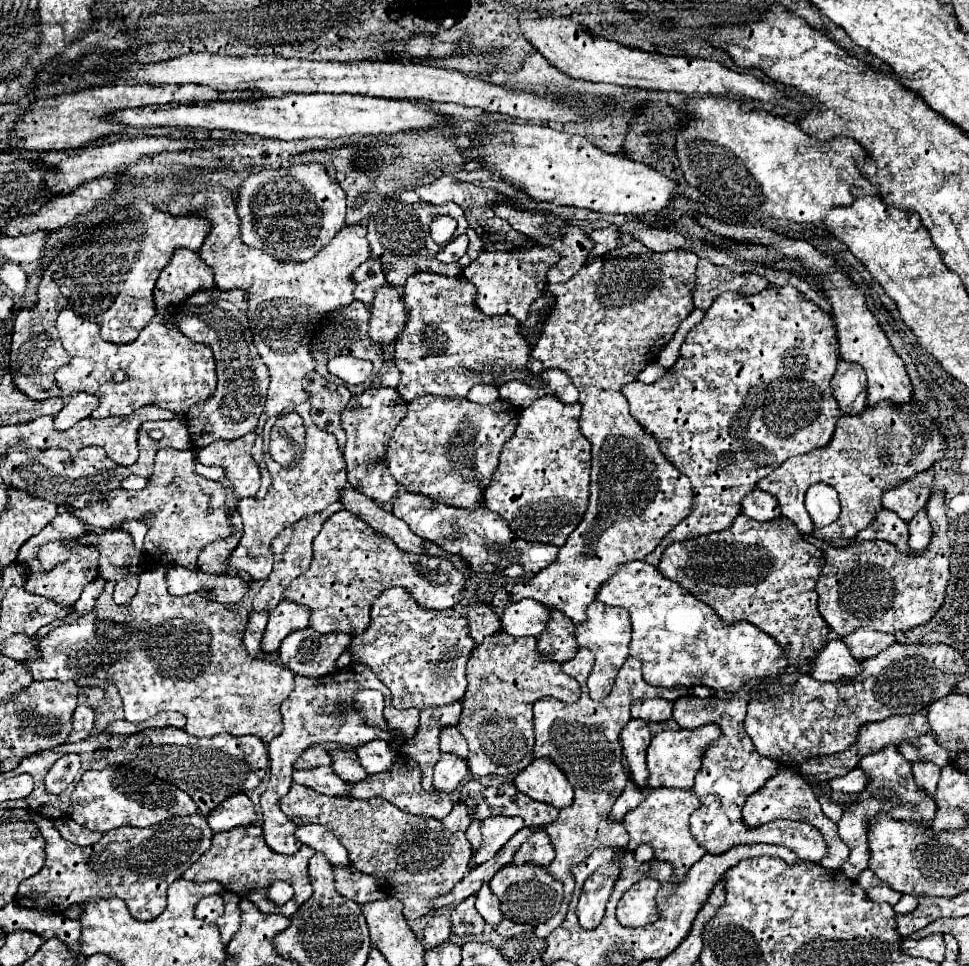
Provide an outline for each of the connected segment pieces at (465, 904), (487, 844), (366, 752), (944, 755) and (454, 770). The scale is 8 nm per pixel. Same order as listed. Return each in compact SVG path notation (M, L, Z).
M476 895L464 899L462 903L456 905L456 909L452 911L450 915L450 921L452 921L452 931L454 935L458 937L464 937L464 939L470 939L474 935L480 935L484 931L484 919L480 917L480 913L476 911L474 907L476 903Z
M488 817L488 819L484 819L482 821L484 847L478 849L478 853L472 857L472 865L470 867L476 867L476 865L488 861L490 857L494 857L498 853L498 849L512 835L516 835L522 827L524 827L522 817Z
M376 739L360 747L358 757L364 769L368 769L368 773L382 773L388 771L398 761L398 751L392 749L386 741Z
M926 734L926 737L919 737L914 741L914 745L900 745L898 749L904 757L908 757L910 763L914 761L934 761L940 767L948 765L948 751L944 751L940 745L936 745L936 741L932 739L932 735Z
M442 753L440 761L434 767L434 787L438 791L450 793L462 783L462 779L466 775L468 775L466 759L458 757L454 753Z

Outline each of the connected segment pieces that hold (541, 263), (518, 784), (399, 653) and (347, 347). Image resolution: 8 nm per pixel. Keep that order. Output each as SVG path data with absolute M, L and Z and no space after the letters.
M544 245L510 251L482 251L478 259L462 269L462 275L476 287L474 301L482 313L510 313L524 325L524 321L530 317L532 303L546 295L546 273L558 261L560 253Z
M550 757L534 759L522 773L512 779L512 783L520 793L558 809L572 803L572 785L556 767L556 763L550 761Z
M386 589L372 605L368 629L352 639L352 659L364 661L390 689L396 709L424 709L464 699L466 663L472 653L472 639L460 611L428 613L420 609L404 589Z
M354 301L352 305L344 307L344 309L338 309L336 313L330 313L322 323L320 323L320 329L316 333L316 337L312 339L312 355L316 357L316 371L330 383L338 383L342 385L342 379L334 377L328 373L326 365L332 357L336 355L352 355L352 357L358 357L358 359L368 359L374 363L376 369L382 367L384 363L384 351L382 351L382 345L380 343L374 343L370 337L368 337L368 323L370 323L370 313L368 313L368 307L362 303L362 301Z

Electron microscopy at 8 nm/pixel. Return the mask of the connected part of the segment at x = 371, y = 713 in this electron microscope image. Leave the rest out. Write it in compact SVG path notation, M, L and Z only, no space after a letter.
M362 691L356 693L356 707L364 713L364 721L372 727L384 729L384 697L378 691Z

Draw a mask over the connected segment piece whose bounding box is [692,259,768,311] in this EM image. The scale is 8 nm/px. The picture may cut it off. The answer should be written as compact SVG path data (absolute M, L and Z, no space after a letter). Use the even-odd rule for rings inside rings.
M700 259L696 269L696 287L692 291L692 301L696 309L706 311L714 303L714 299L726 291L754 295L764 291L766 287L768 283L762 277L756 277L754 273L748 277L734 275L728 269L716 267L708 259Z

